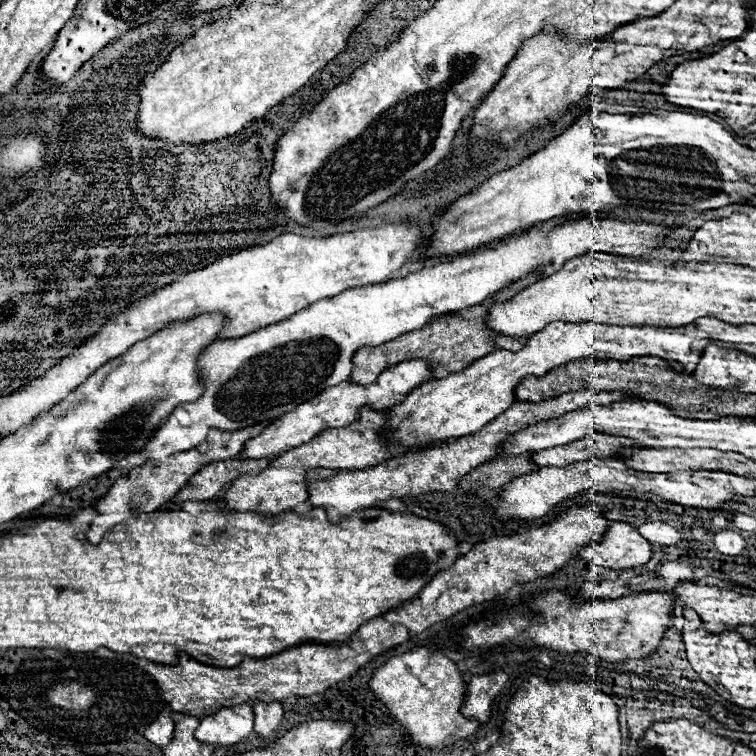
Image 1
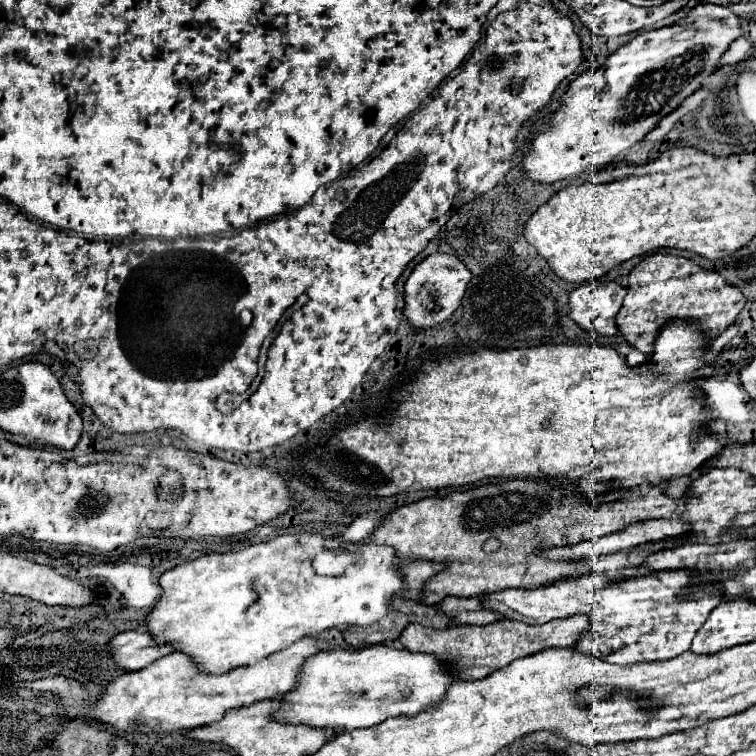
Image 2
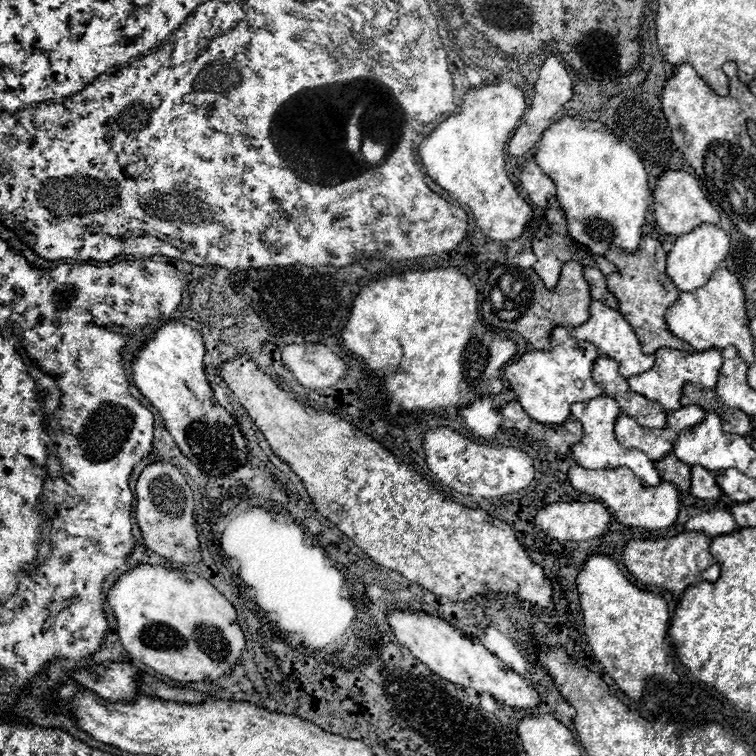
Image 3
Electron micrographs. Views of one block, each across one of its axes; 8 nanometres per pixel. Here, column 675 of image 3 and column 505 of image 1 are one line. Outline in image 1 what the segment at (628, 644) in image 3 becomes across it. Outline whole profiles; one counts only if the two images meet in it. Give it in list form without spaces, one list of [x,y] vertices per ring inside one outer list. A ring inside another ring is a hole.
[[[428,644],[390,658],[374,672],[370,688],[390,708],[392,716],[410,734],[414,744],[424,748],[444,748],[460,738],[476,734],[480,722],[484,724],[490,716],[490,702],[496,698],[508,678],[503,667],[488,674],[475,675],[470,678],[466,692],[464,676],[458,670],[458,664],[448,658],[448,650],[444,646]]]

